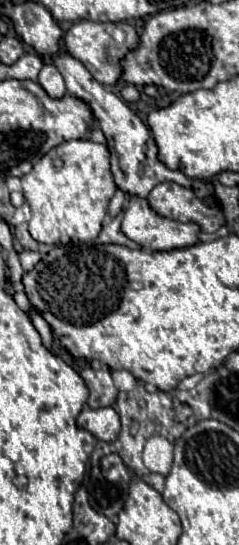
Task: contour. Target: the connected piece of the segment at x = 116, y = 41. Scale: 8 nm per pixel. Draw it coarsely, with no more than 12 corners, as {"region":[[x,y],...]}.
{"region":[[77,21],[65,51],[101,85],[117,85],[139,45],[126,22]]}

